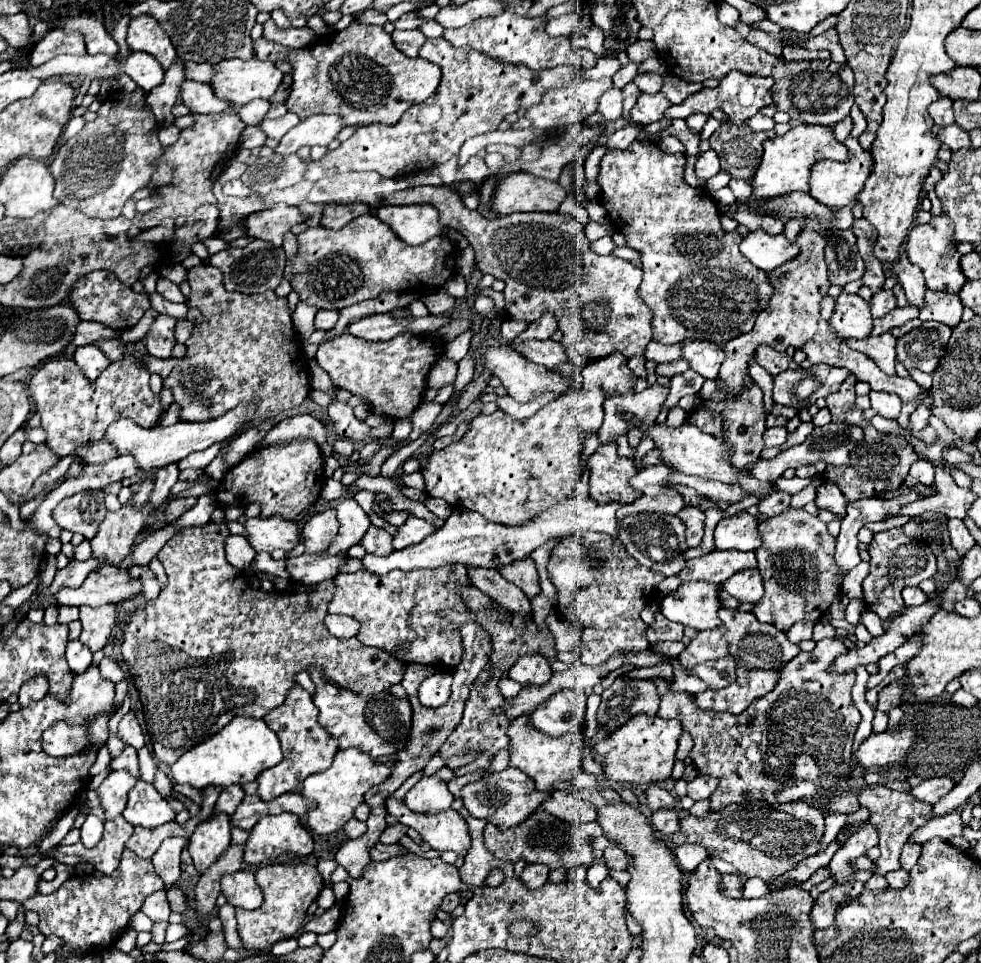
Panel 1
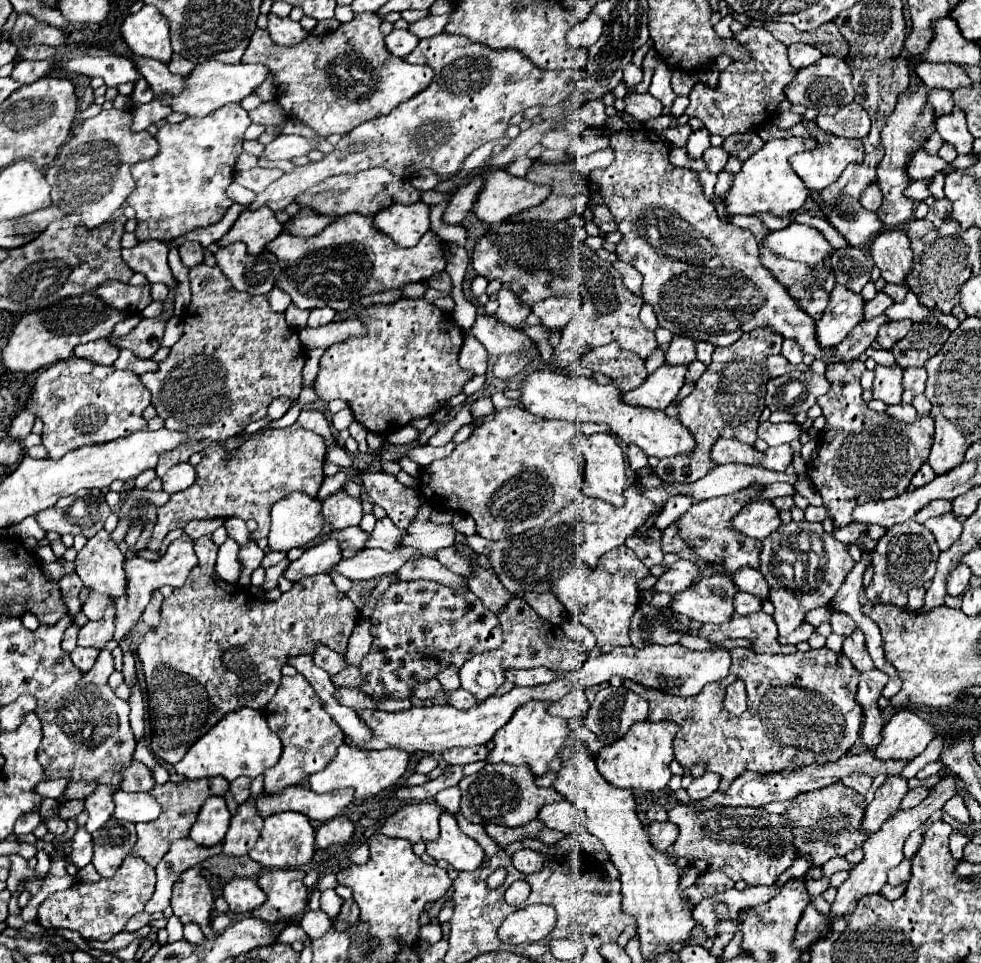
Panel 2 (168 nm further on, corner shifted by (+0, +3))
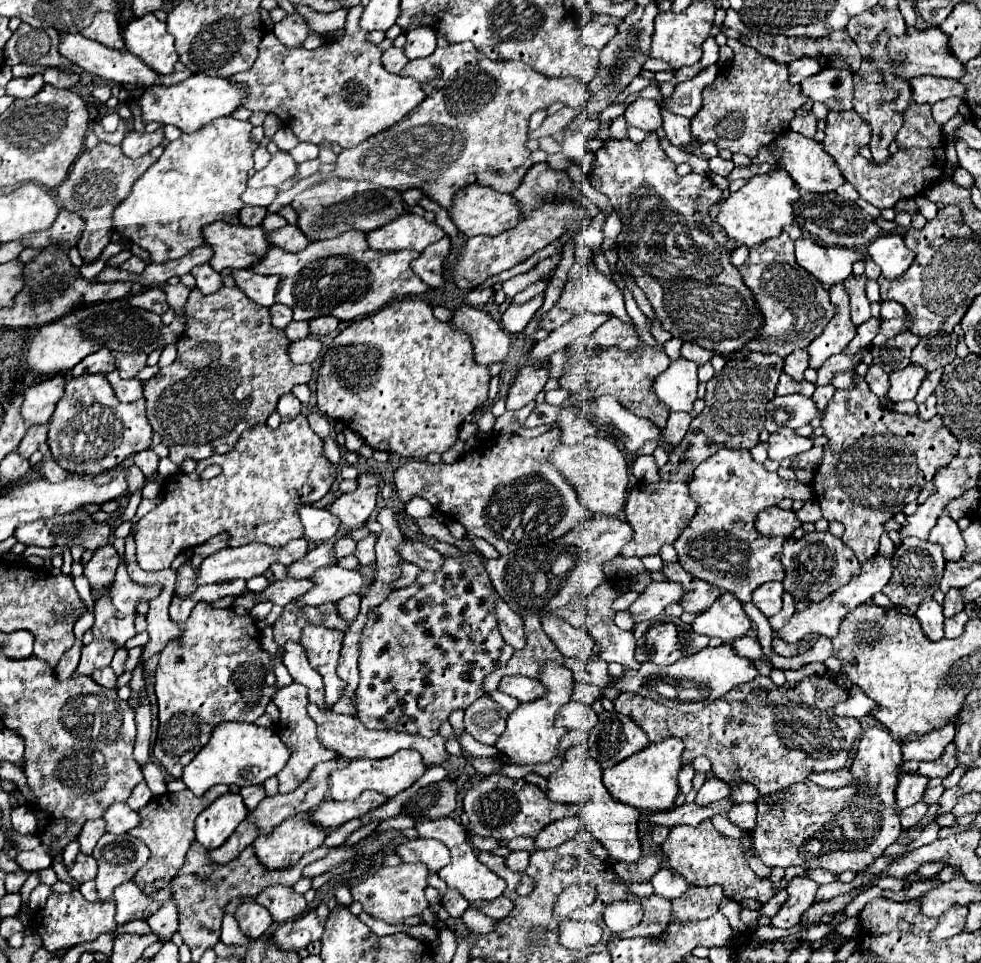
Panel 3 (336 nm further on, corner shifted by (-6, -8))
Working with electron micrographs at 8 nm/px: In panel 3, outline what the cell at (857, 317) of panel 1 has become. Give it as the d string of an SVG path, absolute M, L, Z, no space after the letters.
M834 284L830 288L830 300L836 308L834 318L828 322L824 332L808 346L810 354L810 368L820 368L832 354L844 352L850 340L856 336L856 326L850 318L850 304L848 294L842 284Z

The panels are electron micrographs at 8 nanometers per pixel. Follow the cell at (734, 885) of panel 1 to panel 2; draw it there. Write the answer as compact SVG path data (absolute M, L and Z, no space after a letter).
M710 871L710 873L700 875L694 881L694 885L684 889L684 893L686 893L686 897L690 897L690 901L698 903L698 901L702 901L706 897L712 897L716 893L724 893L724 891L728 891L732 887L734 887L734 881L728 875L724 875L722 871Z

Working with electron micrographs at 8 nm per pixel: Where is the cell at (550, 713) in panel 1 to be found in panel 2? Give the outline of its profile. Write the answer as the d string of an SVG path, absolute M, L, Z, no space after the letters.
M578 689L578 691L570 691L560 701L554 701L550 705L548 713L554 717L562 717L562 719L578 719L578 717L586 715L588 707L590 707L590 703L586 699L586 693L582 689Z

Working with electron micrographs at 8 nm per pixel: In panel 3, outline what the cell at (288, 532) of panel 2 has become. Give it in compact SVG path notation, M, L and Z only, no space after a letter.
M298 504L296 512L298 512L300 522L304 526L304 538L310 544L328 542L338 532L340 520L336 520L336 516L332 516L326 508L314 508L310 504Z

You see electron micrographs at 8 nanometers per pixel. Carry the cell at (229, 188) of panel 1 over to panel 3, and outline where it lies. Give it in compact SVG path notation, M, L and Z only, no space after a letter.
M244 204L242 210L240 210L240 222L242 222L244 226L256 226L256 224L262 224L262 220L264 220L266 214L268 214L266 208Z

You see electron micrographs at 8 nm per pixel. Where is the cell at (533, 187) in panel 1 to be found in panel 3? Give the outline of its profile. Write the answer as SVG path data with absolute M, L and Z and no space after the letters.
M472 184L472 186L462 188L456 194L456 200L454 200L452 208L448 210L448 214L454 220L454 224L458 226L458 230L462 230L466 236L478 236L478 234L498 236L500 232L510 230L512 226L516 226L522 220L522 206L518 204L518 200L512 194L500 194L494 188Z

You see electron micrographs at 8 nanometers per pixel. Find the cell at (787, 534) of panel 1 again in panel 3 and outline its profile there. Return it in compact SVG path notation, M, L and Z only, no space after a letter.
M812 532L812 534L804 534L800 540L796 538L788 538L784 542L784 550L782 550L782 566L784 566L784 590L788 594L792 594L792 598L796 602L820 602L826 596L830 596L832 592L836 592L840 586L848 584L852 576L856 576L860 572L860 562L856 560L856 556L852 554L852 550L848 546L844 546L844 542L836 536L832 536L830 532Z

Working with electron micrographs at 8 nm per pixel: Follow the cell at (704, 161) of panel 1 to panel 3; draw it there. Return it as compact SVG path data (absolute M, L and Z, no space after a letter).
M720 156L710 158L708 164L710 164L710 170L712 170L712 172L722 174L722 176L728 176L728 174L732 172L732 168L734 168L734 162L732 162L732 160L724 160L724 158L720 158Z

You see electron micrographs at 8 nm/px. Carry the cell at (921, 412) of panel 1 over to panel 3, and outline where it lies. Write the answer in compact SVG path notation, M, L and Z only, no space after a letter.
M932 394L924 404L918 406L918 416L920 416L922 420L930 420L930 418L936 416L936 396L934 396L934 394Z

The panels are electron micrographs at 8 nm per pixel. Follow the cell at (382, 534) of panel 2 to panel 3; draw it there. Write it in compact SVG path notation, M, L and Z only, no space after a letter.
M370 534L368 538L364 538L364 540L358 542L358 548L356 548L354 556L360 560L362 566L368 566L368 564L376 562L376 556L374 556L374 544L376 544L376 534Z

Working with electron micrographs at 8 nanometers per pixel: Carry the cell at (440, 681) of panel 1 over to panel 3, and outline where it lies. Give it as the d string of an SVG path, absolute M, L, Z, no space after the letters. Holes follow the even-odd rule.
M480 696L474 704L468 706L468 710L464 714L464 728L478 742L494 746L506 728L506 718L508 718L508 714L490 696ZM490 712L492 712L492 718L482 716L482 714L490 714Z

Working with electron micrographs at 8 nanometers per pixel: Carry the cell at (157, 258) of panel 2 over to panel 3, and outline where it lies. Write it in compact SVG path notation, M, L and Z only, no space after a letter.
M132 256L120 268L126 270L126 272L132 272L132 274L142 274L144 268L146 268L146 262L142 258L138 258L138 256Z

